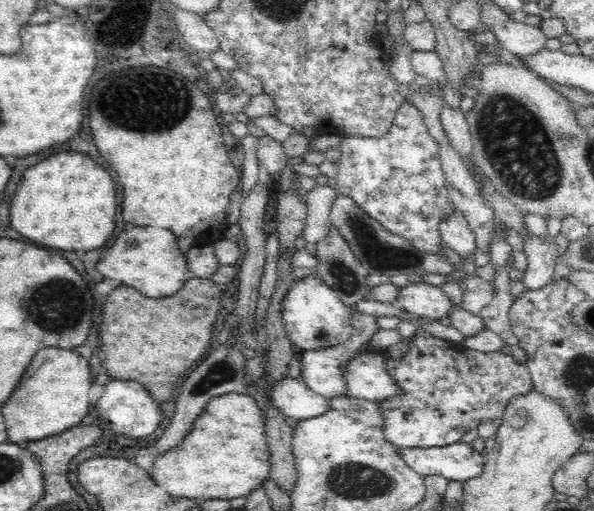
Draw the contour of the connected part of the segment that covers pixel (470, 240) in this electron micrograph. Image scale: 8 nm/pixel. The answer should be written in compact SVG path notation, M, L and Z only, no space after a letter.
M462 212L450 213L438 223L441 240L461 259L474 260L474 249L477 247L475 235L470 229Z

